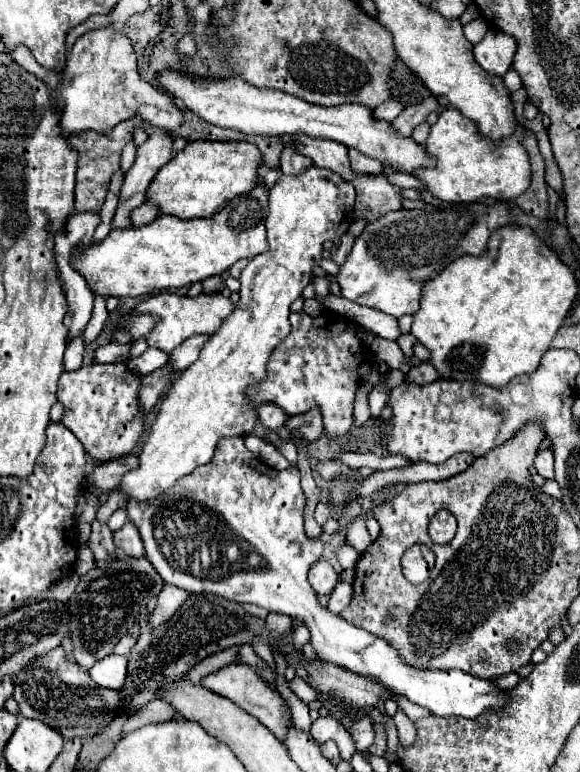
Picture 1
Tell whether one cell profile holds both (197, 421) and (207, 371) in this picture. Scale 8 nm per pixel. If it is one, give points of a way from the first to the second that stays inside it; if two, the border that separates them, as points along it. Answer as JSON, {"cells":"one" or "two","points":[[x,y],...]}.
{"cells":"one","points":[[200,396]]}

